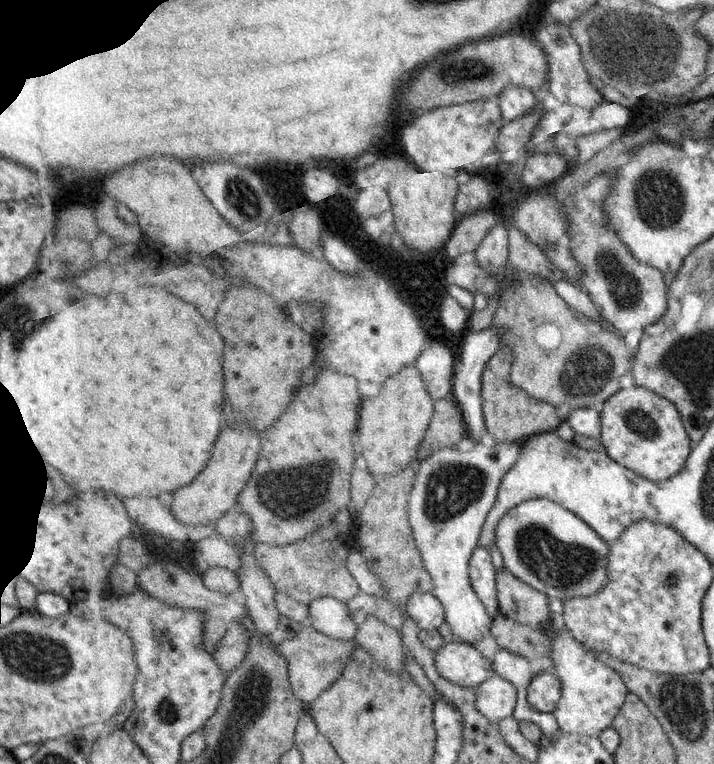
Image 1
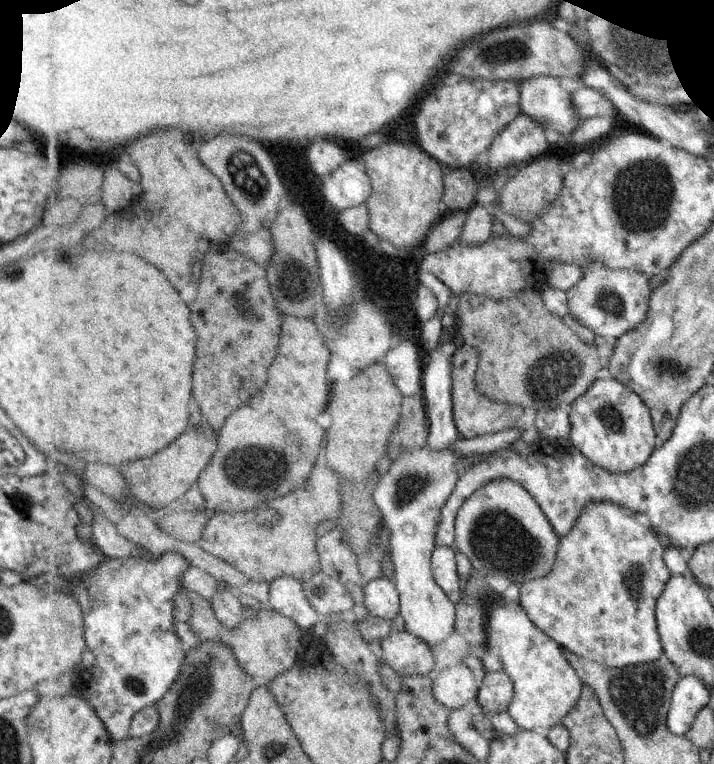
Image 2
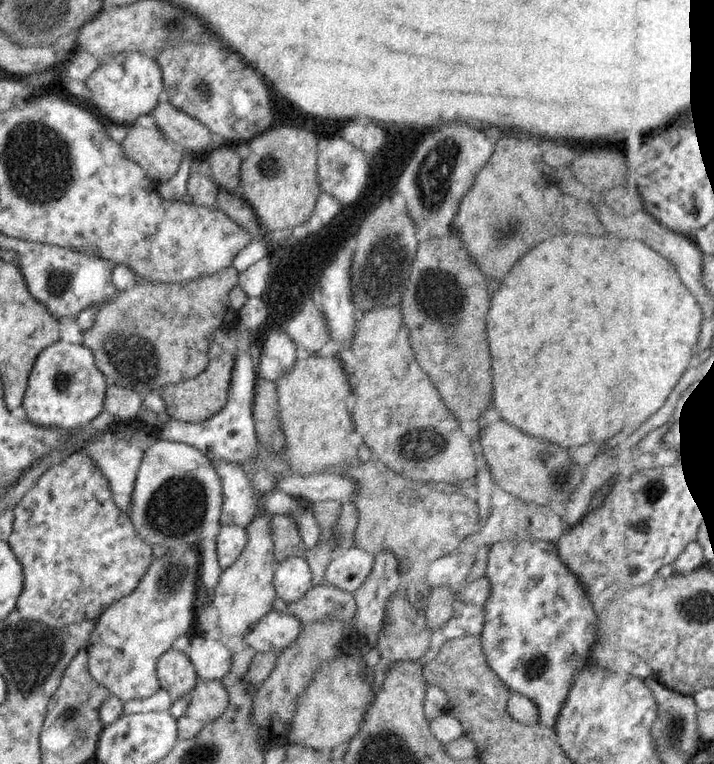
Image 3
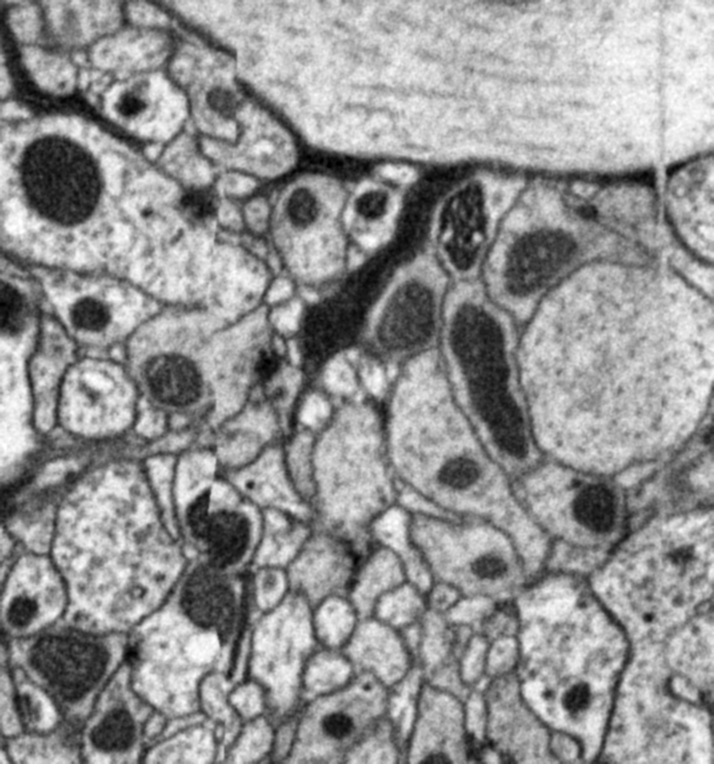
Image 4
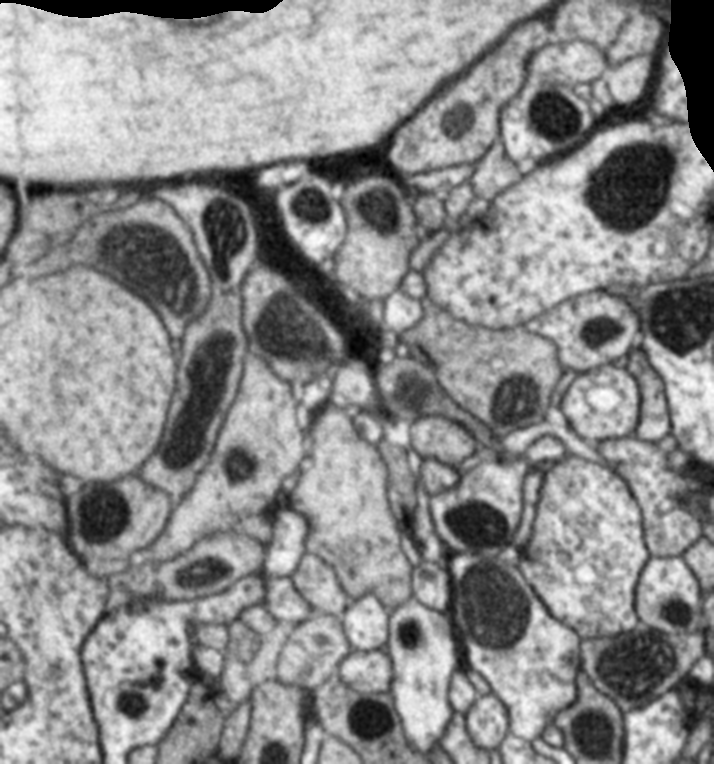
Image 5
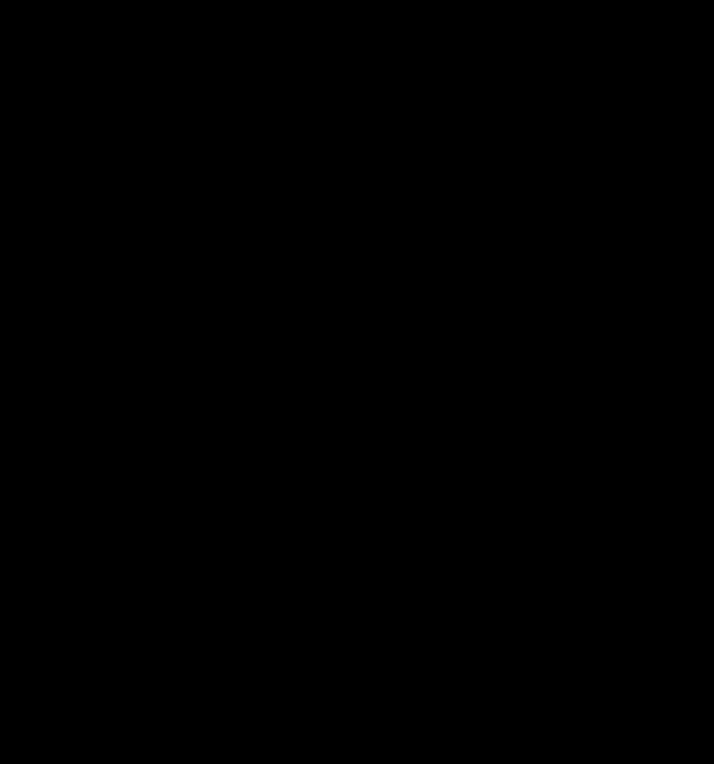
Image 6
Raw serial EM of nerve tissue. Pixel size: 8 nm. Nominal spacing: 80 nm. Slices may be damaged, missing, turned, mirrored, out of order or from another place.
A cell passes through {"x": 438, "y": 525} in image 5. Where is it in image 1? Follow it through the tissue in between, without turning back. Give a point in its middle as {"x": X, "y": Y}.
{"x": 557, "y": 551}

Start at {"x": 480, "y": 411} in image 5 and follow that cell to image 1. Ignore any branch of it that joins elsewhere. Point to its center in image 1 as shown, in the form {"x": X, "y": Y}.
{"x": 560, "y": 354}

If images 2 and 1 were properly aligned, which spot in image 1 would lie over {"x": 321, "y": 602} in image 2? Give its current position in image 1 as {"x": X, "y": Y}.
{"x": 365, "y": 621}

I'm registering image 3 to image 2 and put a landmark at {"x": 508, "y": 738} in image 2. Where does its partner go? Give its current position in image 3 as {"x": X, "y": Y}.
{"x": 161, "y": 710}

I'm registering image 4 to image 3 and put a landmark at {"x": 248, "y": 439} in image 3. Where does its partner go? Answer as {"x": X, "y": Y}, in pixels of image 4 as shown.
{"x": 284, "y": 478}

